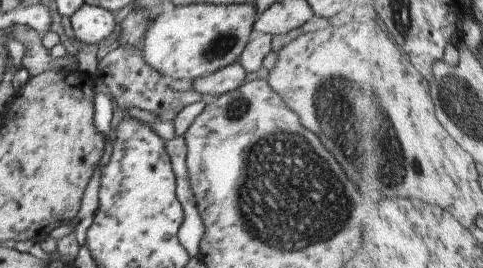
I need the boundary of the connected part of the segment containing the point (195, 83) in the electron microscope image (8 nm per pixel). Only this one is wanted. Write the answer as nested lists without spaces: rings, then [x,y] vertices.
[[[236,60],[215,70],[212,74],[194,79],[191,81],[191,88],[201,95],[206,95],[212,99],[241,85],[246,73]]]

